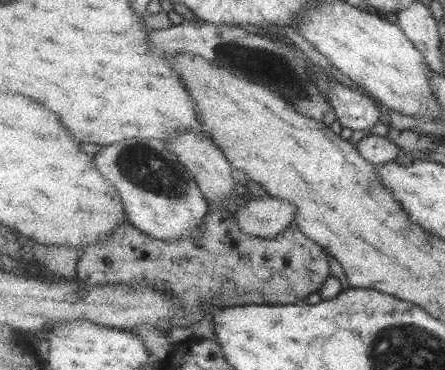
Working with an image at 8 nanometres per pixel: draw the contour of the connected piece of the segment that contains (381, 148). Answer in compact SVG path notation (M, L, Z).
M367 135L356 143L360 155L370 164L390 164L396 162L400 156L409 154L404 147L392 142L388 136Z

